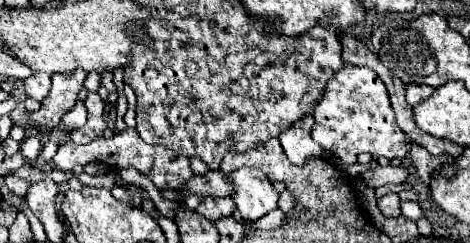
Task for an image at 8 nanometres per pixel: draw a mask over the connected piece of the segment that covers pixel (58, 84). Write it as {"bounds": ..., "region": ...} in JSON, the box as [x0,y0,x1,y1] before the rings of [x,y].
{"bounds":[31,70,85,126],"region":[[[73,70],[71,74],[53,74],[53,86],[47,98],[41,102],[41,108],[31,114],[33,124],[57,126],[61,118],[75,106],[77,94],[85,82],[85,70]]]}

